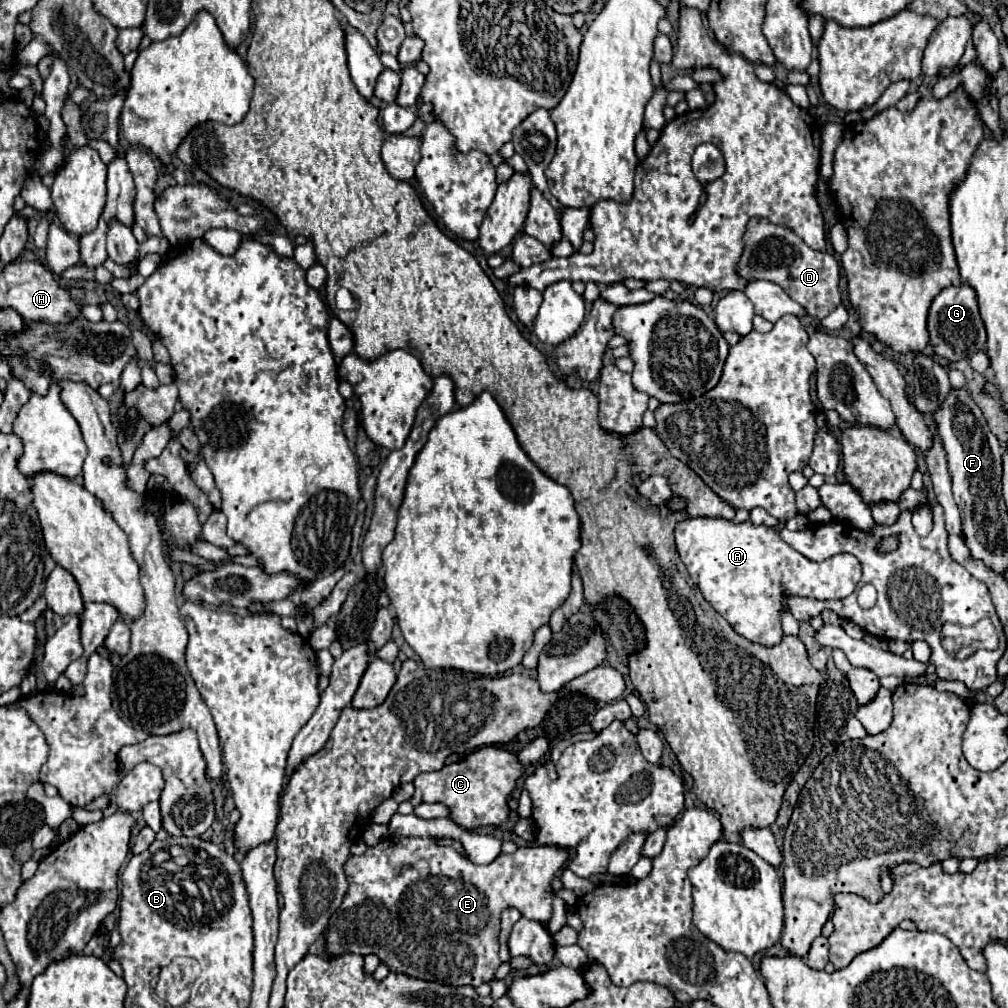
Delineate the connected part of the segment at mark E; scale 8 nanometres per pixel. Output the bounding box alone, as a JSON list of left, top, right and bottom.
[325,836,569,988]

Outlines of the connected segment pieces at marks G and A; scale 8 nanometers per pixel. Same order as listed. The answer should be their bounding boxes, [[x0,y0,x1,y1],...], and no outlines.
[[927,284,987,362],[675,518,861,646]]

